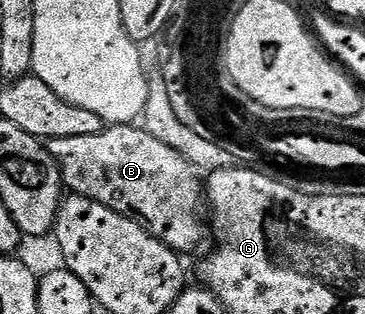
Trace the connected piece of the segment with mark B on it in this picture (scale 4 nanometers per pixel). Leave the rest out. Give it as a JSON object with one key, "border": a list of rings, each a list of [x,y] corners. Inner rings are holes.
{"border":[[[108,124],[102,132],[94,136],[65,136],[62,140],[47,140],[50,156],[60,169],[60,180],[68,186],[78,198],[89,198],[130,220],[134,220],[150,236],[154,236],[171,250],[187,256],[204,246],[204,237],[209,237],[210,230],[206,225],[206,186],[186,156],[174,152],[174,148],[166,148],[162,140],[150,136],[140,124]]]}

